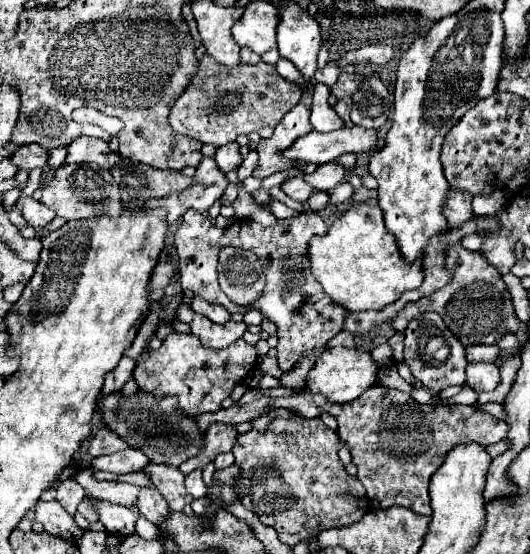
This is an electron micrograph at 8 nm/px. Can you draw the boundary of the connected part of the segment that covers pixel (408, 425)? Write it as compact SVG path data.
M384 385L370 387L362 393L362 397L350 403L326 403L323 395L308 395L303 392L292 397L270 399L262 397L250 405L234 403L228 409L220 409L216 413L204 413L196 417L196 425L200 433L204 433L214 423L236 425L264 413L268 407L290 407L306 418L318 417L322 413L332 413L338 421L338 433L344 441L348 441L352 463L358 467L358 479L366 487L370 499L376 499L382 507L402 505L420 515L430 515L430 497L428 497L428 481L432 473L442 465L446 453L462 441L476 441L480 445L498 443L508 435L508 423L496 419L494 415L474 407L474 405L442 405L430 407L416 403L410 393L394 391Z

